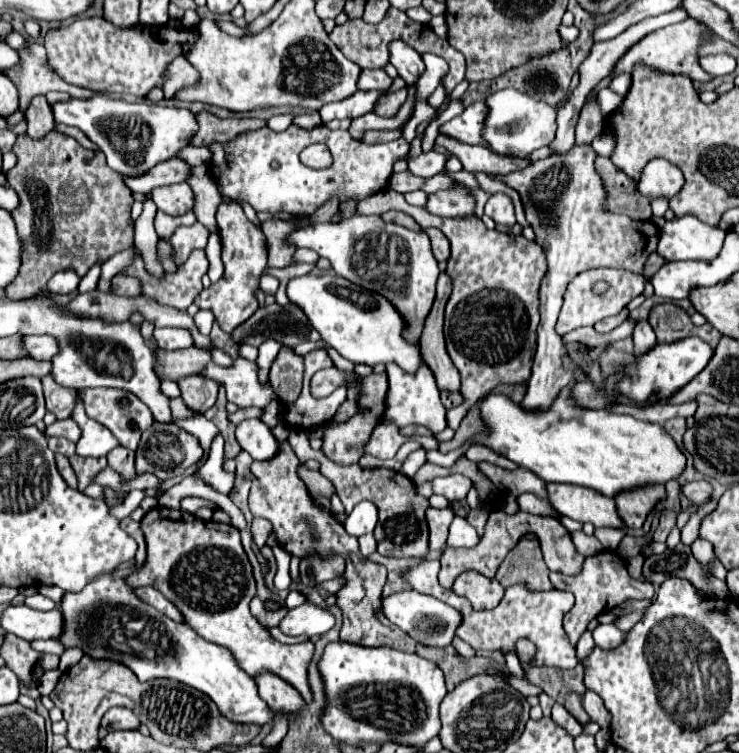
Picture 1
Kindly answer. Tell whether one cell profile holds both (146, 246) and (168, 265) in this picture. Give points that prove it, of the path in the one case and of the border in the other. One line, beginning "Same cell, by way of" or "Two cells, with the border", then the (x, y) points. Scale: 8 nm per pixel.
Two cells, with the border (160, 238), (160, 240), (157, 243), (157, 257), (160, 263), (162, 264), (162, 267), (165, 269), (166, 273)

